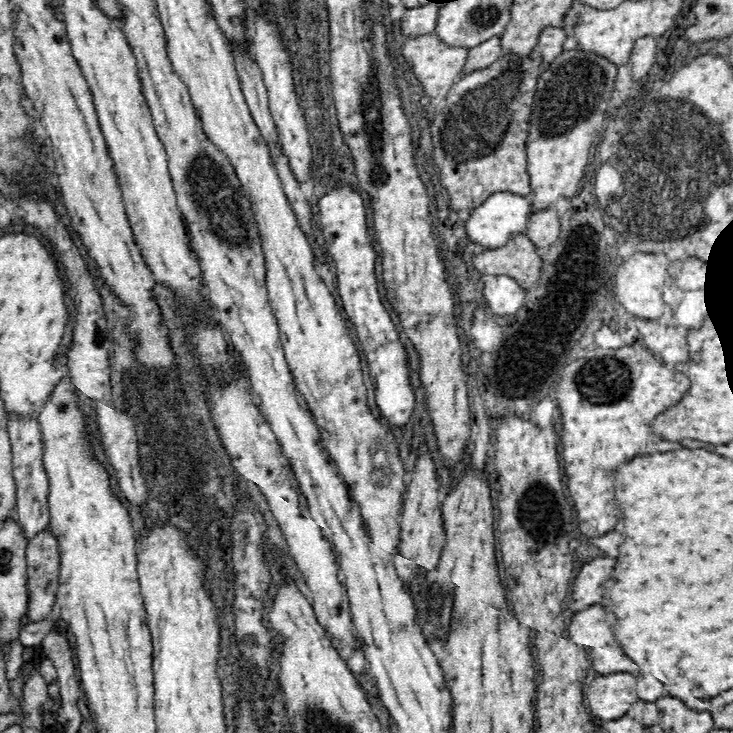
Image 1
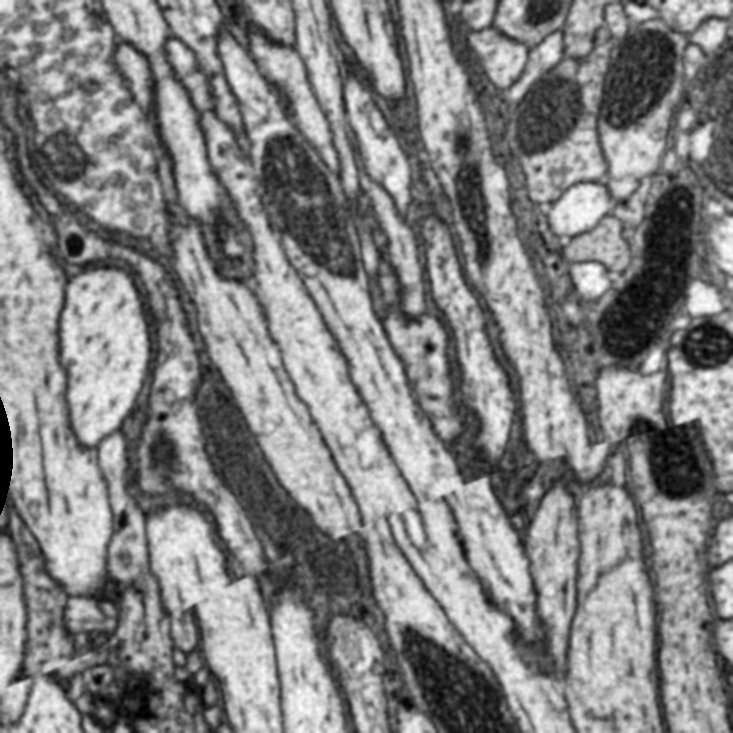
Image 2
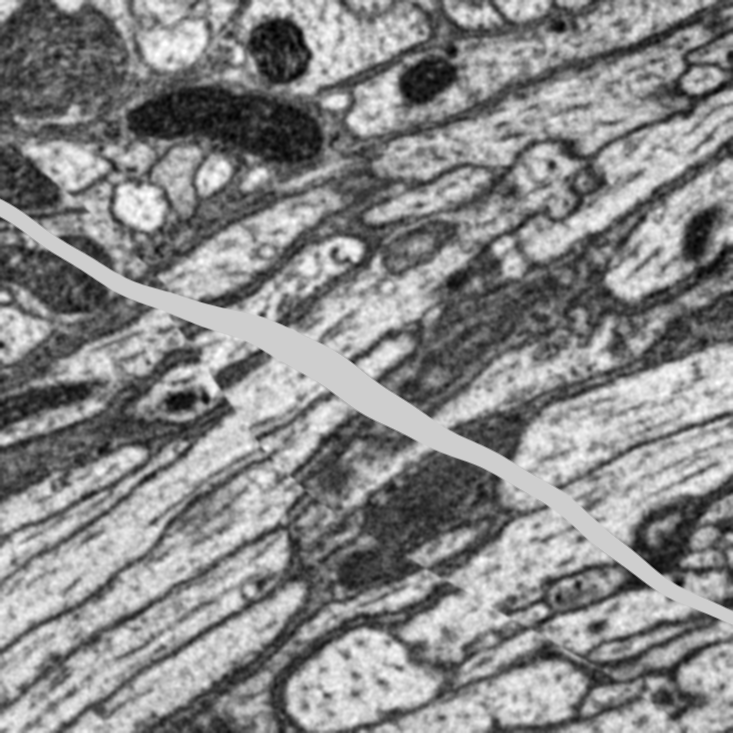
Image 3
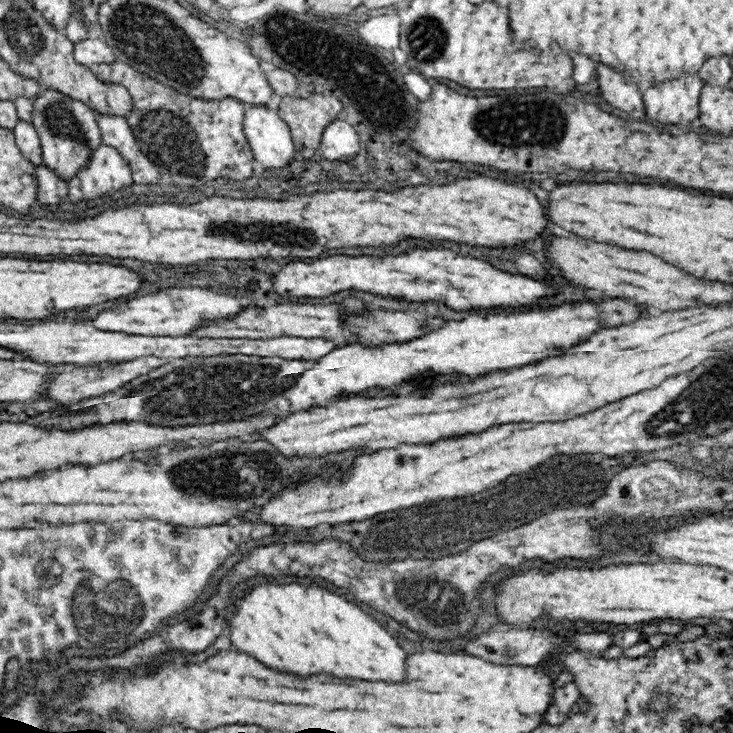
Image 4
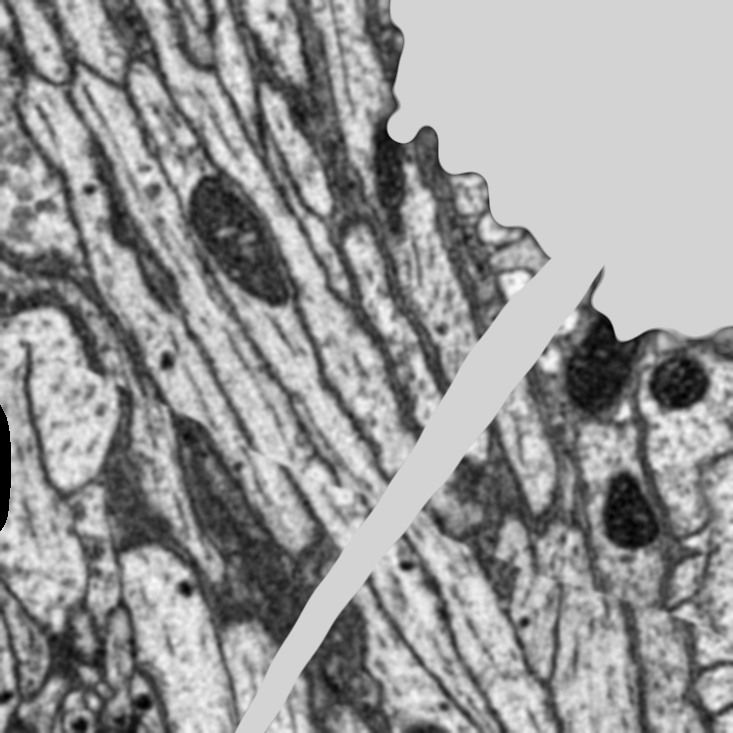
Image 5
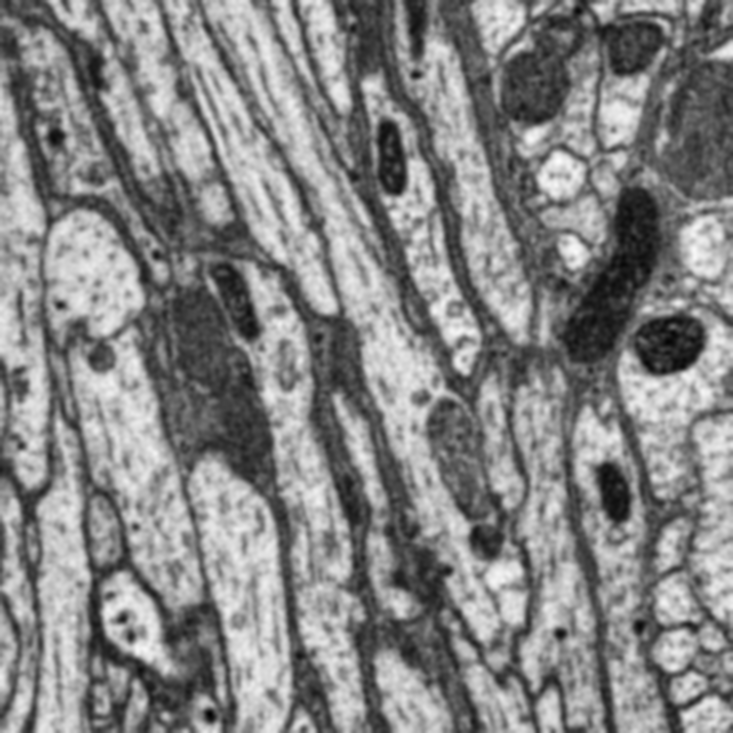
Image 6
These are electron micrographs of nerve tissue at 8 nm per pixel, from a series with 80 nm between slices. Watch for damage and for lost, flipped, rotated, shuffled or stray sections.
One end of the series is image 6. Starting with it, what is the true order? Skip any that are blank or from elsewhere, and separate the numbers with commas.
6, 3, 1, 5, 2, 4

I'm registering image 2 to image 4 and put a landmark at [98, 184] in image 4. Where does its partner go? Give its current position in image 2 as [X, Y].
[483, 64]

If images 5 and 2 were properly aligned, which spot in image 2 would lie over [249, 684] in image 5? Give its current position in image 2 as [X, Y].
[291, 624]

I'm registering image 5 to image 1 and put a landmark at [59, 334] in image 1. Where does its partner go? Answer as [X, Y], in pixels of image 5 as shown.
[124, 398]

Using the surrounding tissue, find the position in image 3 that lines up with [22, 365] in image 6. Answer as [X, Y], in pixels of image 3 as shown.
[443, 721]

